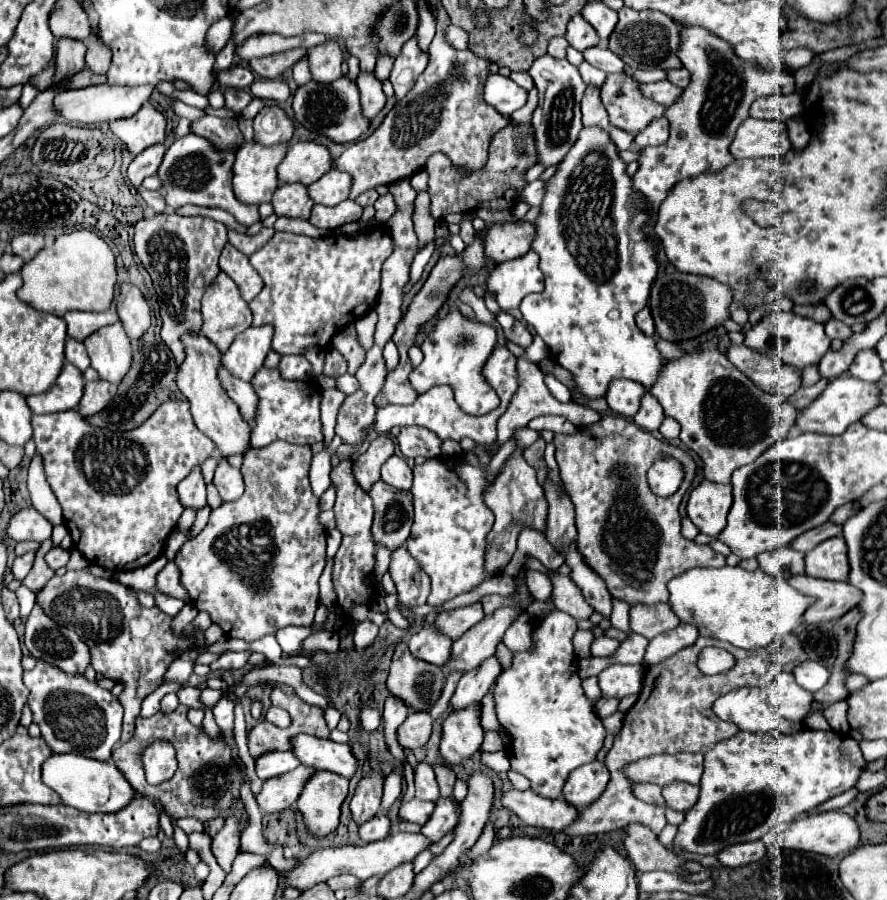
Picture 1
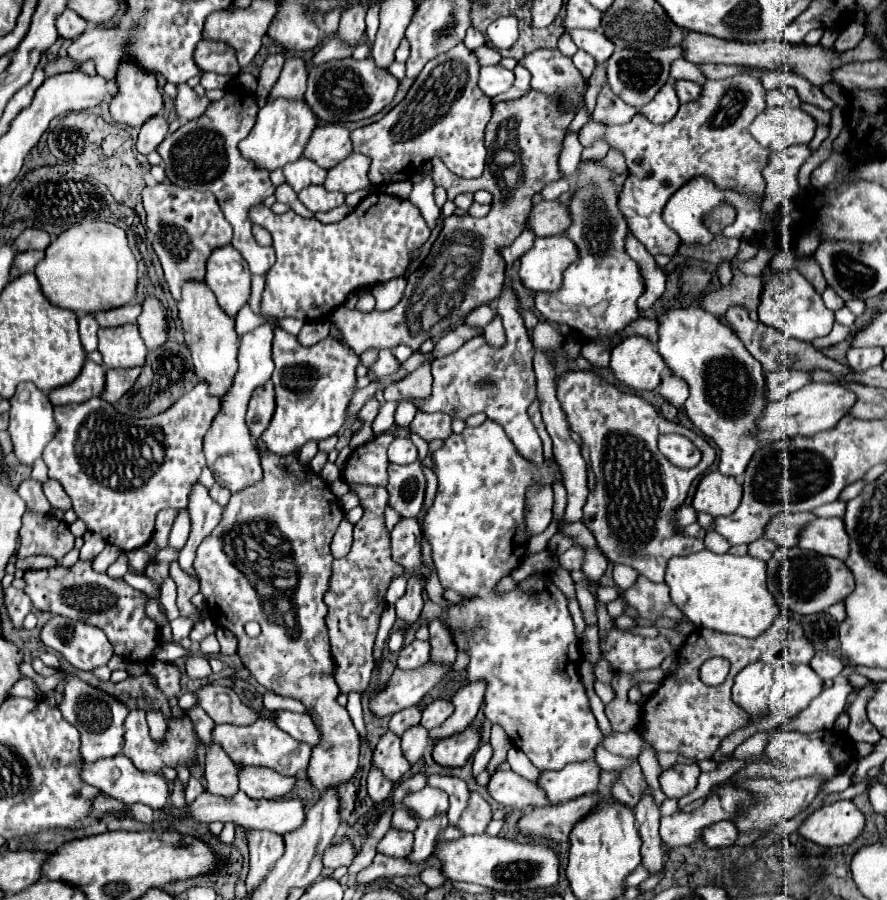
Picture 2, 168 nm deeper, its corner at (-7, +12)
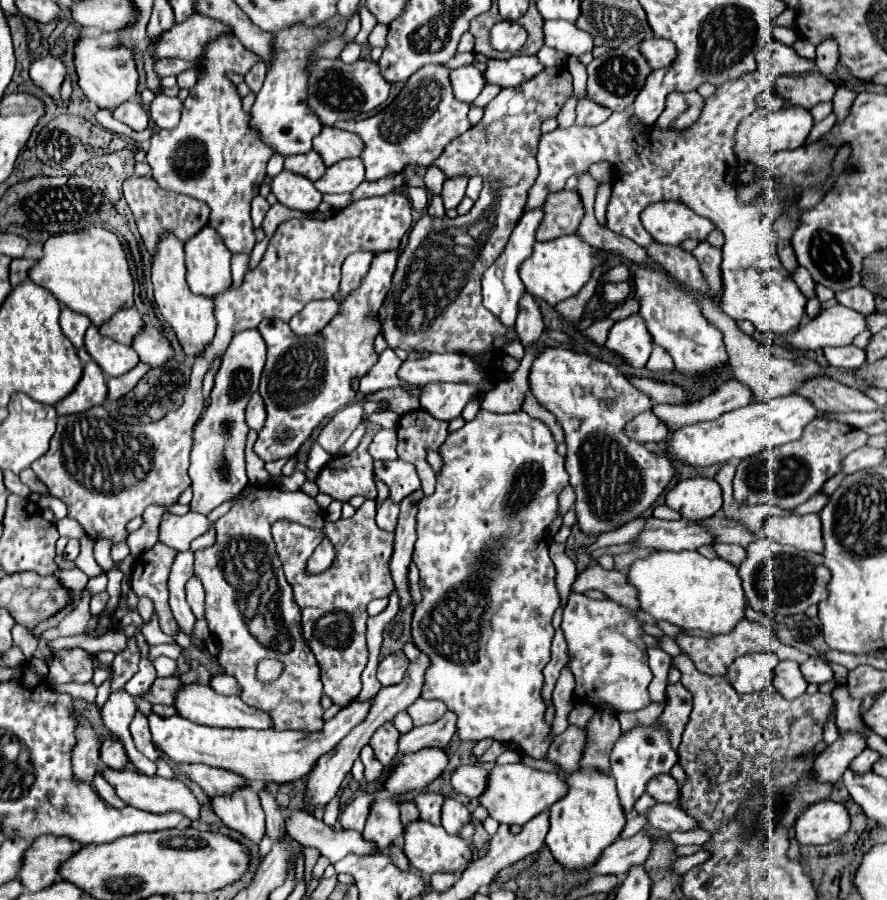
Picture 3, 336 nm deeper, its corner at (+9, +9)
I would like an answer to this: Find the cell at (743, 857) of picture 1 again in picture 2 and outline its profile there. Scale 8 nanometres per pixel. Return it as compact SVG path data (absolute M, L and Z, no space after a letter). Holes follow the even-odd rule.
M718 822L704 830L702 840L710 848L728 848L728 846L736 844L738 836L740 836L740 832L732 822Z

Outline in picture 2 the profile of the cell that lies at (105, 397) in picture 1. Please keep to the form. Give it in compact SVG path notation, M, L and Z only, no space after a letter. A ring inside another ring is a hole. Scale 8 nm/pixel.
M130 368L130 370L106 370L106 386L104 392L100 394L102 400L114 404L120 400L122 394L126 394L136 378L140 376L140 368Z

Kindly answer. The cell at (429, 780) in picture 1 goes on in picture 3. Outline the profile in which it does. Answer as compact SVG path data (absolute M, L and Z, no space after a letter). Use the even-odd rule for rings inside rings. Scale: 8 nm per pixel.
M446 799L442 809L442 827L450 835L460 835L460 829L472 821L472 813L466 805L456 799Z

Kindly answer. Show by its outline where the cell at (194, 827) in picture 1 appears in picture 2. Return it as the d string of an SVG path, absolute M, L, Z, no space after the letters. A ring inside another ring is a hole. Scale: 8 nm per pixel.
M190 776L188 788L186 788L186 803L192 804L200 792L204 792L204 786L200 784L200 780L196 780L194 776Z

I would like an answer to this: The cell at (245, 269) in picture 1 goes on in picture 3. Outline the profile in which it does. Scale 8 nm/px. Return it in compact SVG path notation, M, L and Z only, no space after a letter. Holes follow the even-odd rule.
M232 33L220 35L220 39L214 39L212 45L204 47L204 59L194 61L198 71L198 81L190 89L188 99L184 101L180 123L168 131L166 129L156 131L150 137L150 149L146 157L148 165L152 167L152 177L158 181L162 189L202 199L210 207L210 225L222 235L224 245L232 253L250 253L256 243L250 219L250 201L258 195L260 183L266 177L266 165L274 155L274 151L272 147L268 147L268 143L264 143L264 139L260 139L260 133L250 127L250 115L242 111L242 97L238 95L236 85L226 75L228 71L244 75L258 61L260 55L246 51L246 47Z

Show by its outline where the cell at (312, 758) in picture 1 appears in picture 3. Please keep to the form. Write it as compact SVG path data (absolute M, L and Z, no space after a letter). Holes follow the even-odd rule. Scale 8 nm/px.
M186 683L184 687L180 687L180 691L176 691L176 703L174 703L178 715L200 723L200 725L208 725L208 727L252 727L252 729L270 729L272 727L272 719L270 715L264 715L262 711L248 707L240 697L224 697L218 695L212 687L208 685L200 685L200 683Z

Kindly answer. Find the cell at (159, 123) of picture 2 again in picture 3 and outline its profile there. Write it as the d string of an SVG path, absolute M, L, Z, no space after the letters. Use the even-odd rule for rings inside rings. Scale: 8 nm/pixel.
M132 97L128 103L116 107L116 111L112 111L112 117L126 123L134 131L144 131L148 127L148 113L144 111L138 97Z

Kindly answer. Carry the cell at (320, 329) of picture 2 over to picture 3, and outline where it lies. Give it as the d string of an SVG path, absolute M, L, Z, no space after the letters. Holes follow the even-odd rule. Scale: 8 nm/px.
M312 301L300 311L300 315L294 315L290 319L290 329L296 335L314 335L316 331L322 331L324 325L338 313L338 301Z

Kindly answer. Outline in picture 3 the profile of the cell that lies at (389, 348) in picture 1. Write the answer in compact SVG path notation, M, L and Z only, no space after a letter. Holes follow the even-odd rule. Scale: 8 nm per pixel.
M386 349L380 355L378 363L368 371L368 375L364 375L359 380L359 391L374 393L380 389L390 389L390 387L404 387L406 391L414 391L414 385L410 385L398 377L400 365L402 365L402 361L396 357L396 353L392 349Z

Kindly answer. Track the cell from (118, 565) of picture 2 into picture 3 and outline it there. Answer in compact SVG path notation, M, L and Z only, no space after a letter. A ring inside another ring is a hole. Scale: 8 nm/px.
M84 588L81 591L80 604L57 625L55 628L45 630L41 638L52 641L59 637L74 636L85 632L87 623L91 618L90 599L92 594Z

